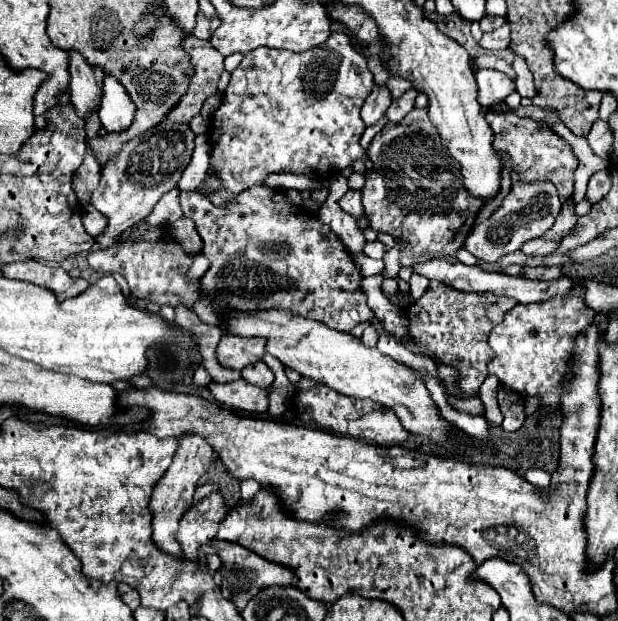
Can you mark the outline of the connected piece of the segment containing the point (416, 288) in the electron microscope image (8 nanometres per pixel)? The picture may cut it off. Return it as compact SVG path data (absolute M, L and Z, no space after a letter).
M414 272L412 278L408 280L408 286L410 286L410 298L418 300L424 294L424 290L428 288L428 278L424 278L424 276L420 276L420 274Z

